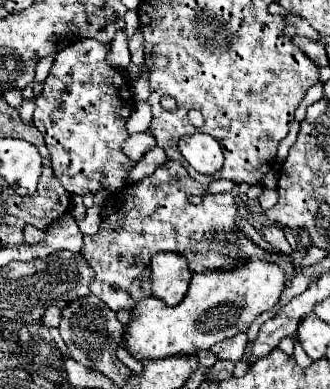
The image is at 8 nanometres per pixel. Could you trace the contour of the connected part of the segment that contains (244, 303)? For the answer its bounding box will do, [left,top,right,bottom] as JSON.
[125,257,287,361]

